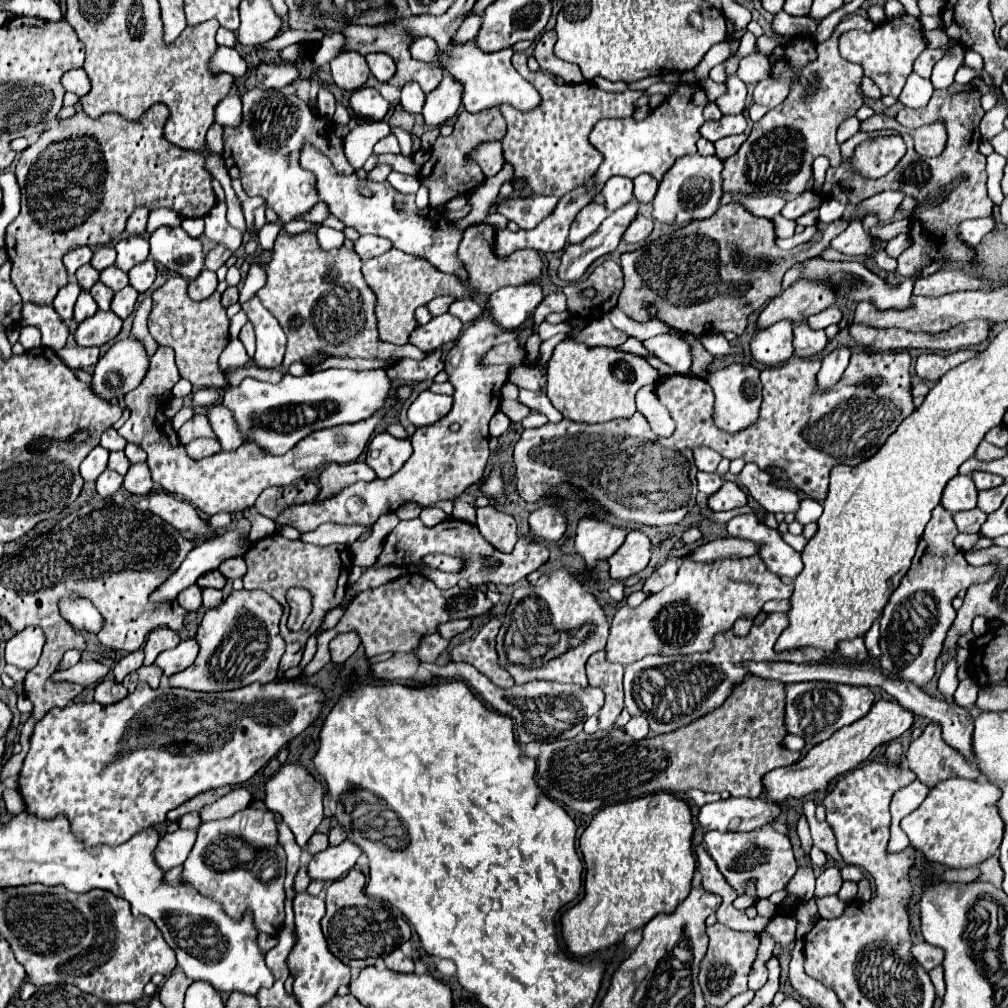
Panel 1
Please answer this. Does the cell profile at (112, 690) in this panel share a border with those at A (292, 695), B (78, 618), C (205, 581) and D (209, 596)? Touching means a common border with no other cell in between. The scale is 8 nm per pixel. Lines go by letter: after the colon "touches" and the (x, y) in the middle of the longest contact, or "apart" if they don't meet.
A: touches (110, 704)
B: apart
C: apart
D: apart

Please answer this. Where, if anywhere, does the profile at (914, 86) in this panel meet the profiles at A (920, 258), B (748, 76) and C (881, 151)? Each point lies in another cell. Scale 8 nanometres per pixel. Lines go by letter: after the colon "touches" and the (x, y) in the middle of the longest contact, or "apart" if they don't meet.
A: touches (923, 105)
B: apart
C: apart

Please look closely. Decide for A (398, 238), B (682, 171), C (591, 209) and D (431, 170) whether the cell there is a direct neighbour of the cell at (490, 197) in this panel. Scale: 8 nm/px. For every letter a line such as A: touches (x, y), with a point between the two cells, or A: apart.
A: touches (458, 226)
B: apart
C: apart
D: touches (478, 186)

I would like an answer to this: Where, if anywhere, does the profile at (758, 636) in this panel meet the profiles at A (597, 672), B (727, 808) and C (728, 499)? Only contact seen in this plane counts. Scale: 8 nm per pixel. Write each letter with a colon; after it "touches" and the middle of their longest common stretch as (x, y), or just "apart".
A: touches (622, 687)
B: apart
C: apart

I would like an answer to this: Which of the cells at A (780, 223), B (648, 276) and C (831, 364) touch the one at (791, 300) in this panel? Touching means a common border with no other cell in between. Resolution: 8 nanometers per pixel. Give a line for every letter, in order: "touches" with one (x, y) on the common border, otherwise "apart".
A: apart
B: touches (773, 297)
C: apart

